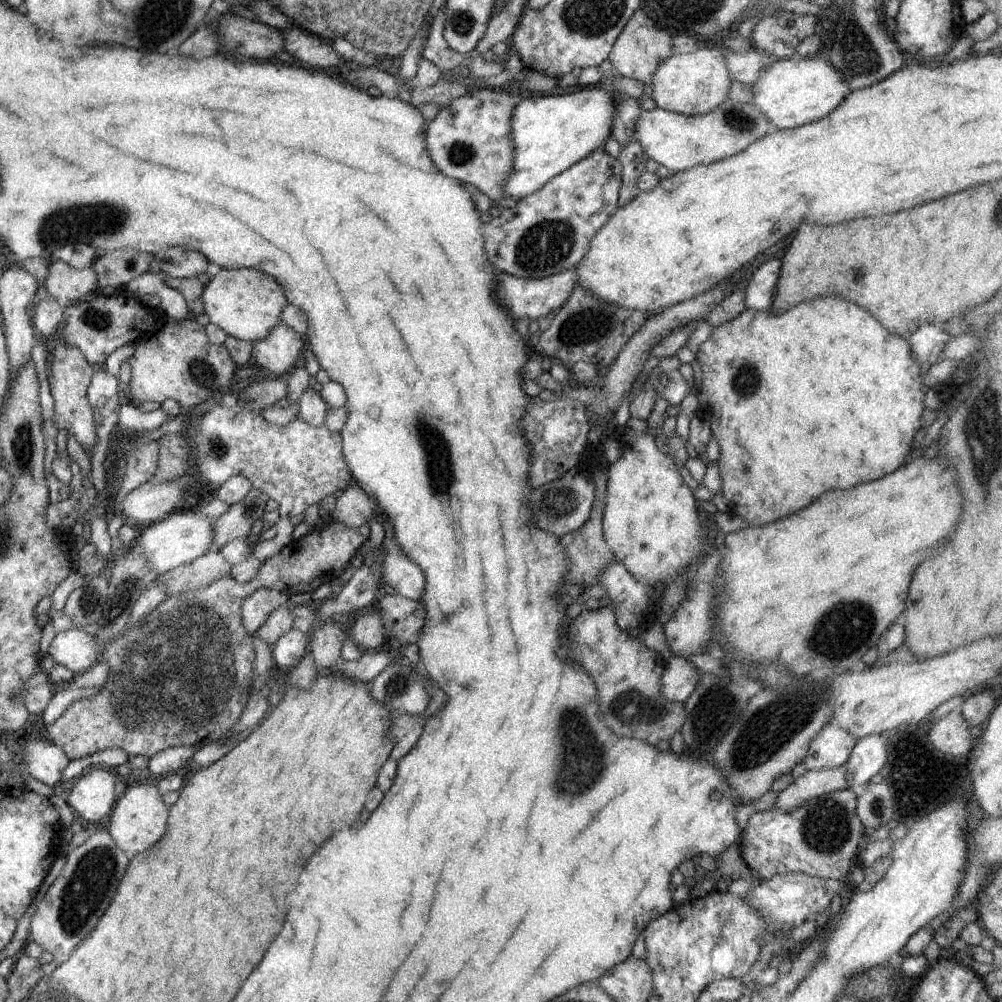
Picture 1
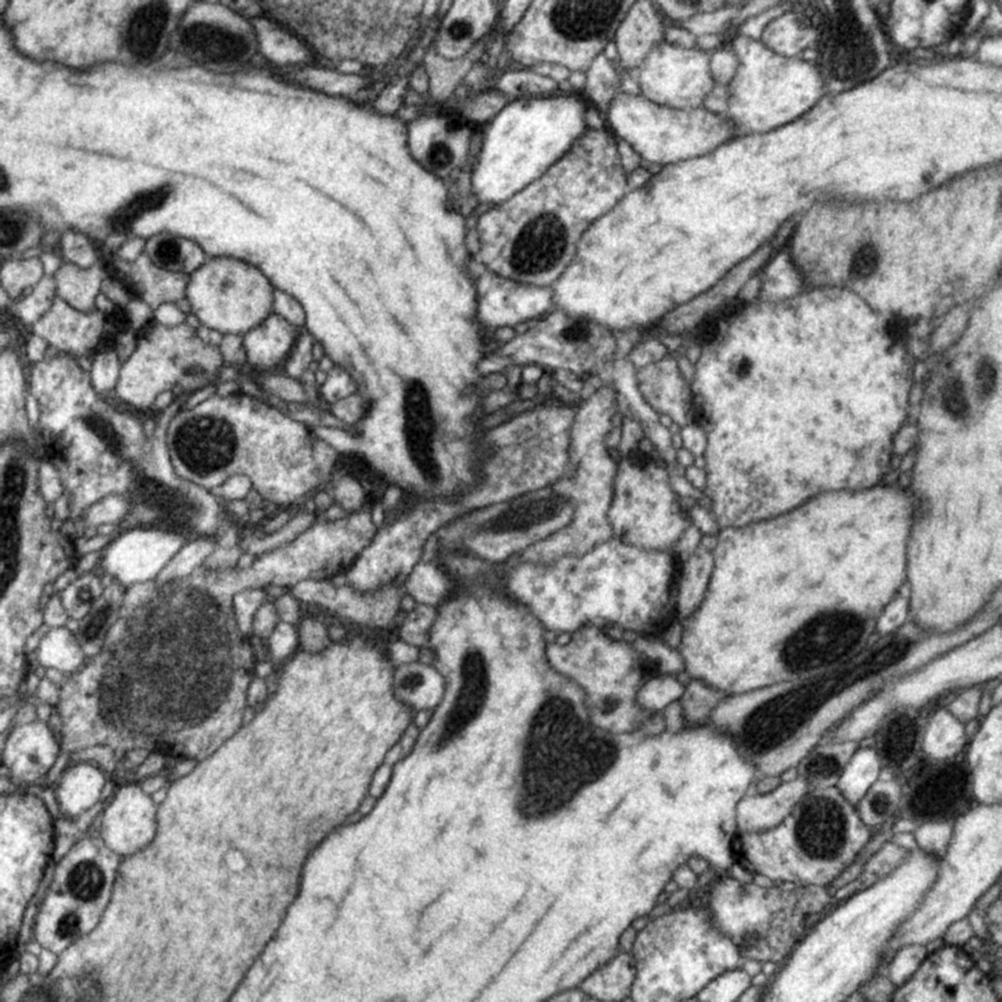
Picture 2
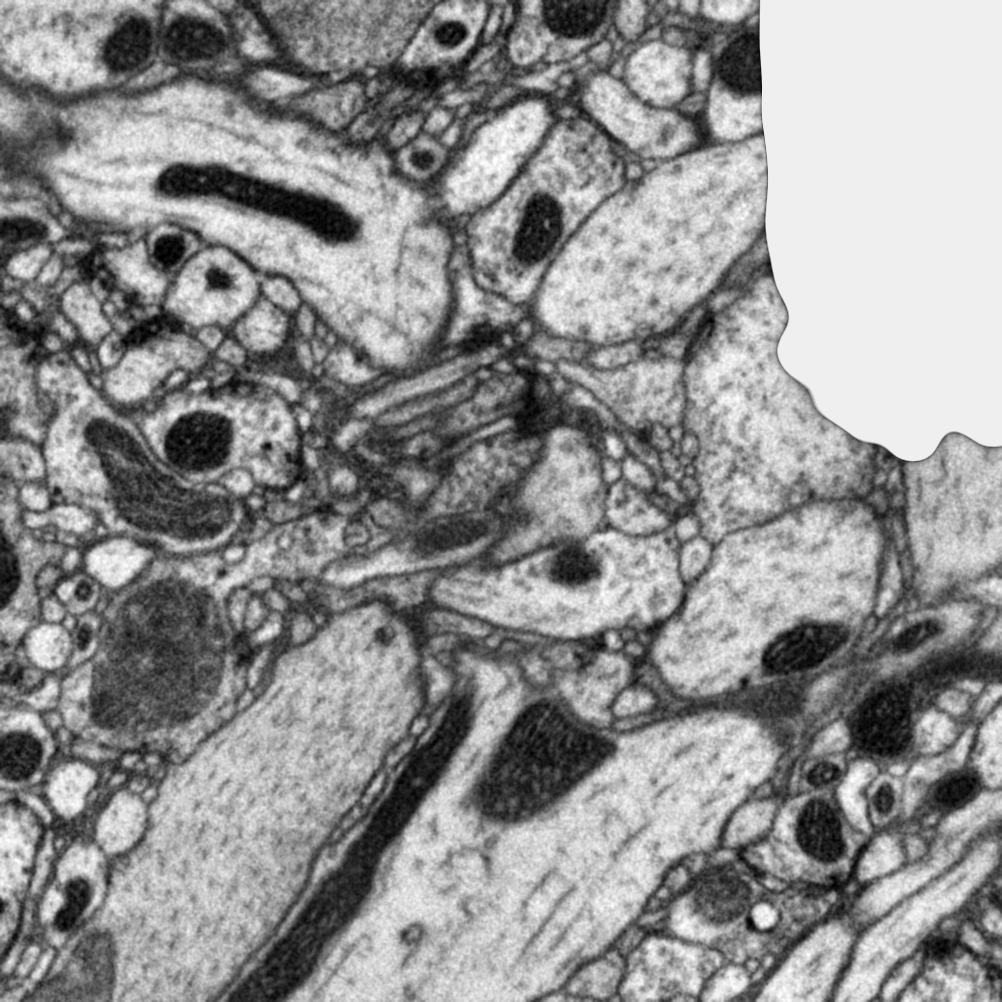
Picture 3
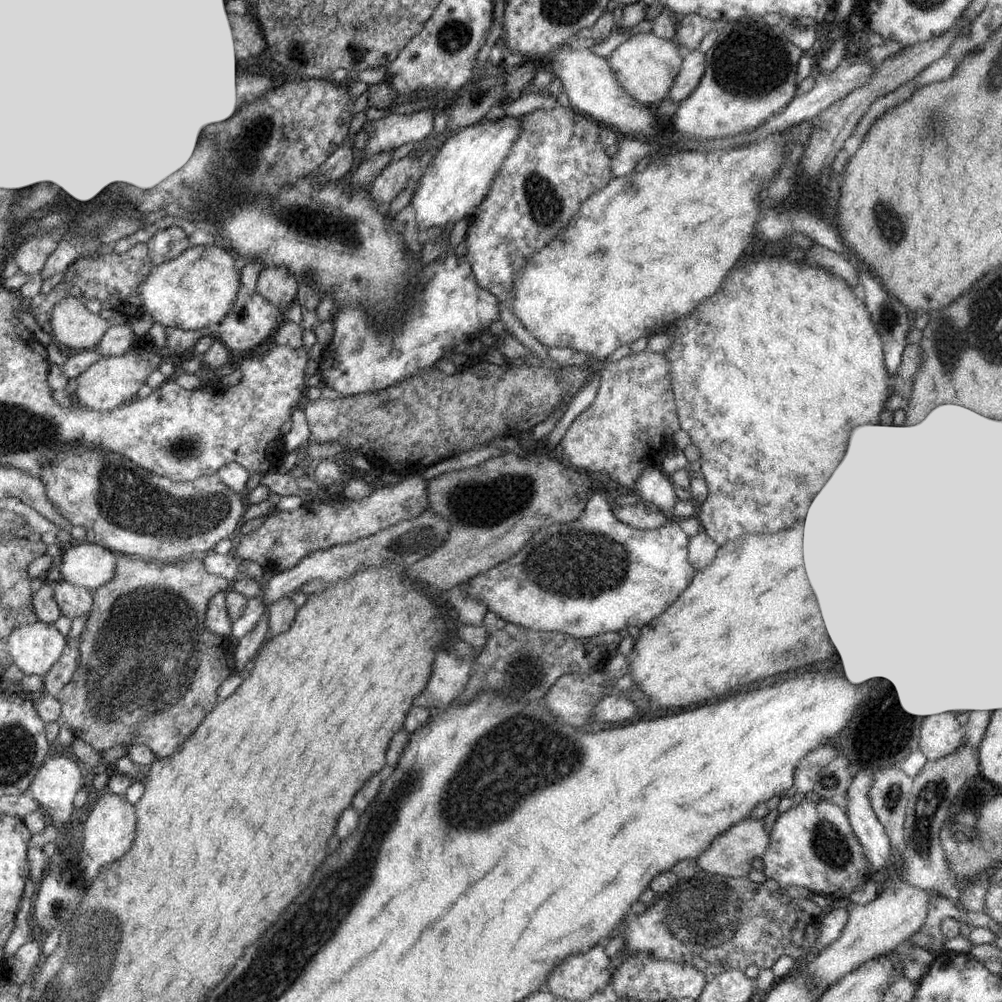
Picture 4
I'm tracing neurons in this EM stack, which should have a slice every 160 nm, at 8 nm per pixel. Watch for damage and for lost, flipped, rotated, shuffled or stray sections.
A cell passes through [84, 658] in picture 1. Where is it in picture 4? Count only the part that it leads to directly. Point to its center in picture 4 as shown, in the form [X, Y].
[37, 648]

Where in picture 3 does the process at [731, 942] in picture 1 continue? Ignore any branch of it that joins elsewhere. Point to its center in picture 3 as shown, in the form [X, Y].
[660, 967]

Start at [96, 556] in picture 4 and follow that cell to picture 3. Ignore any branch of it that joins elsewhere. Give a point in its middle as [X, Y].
[116, 560]

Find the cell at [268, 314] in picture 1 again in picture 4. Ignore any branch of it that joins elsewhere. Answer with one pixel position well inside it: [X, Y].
[200, 288]

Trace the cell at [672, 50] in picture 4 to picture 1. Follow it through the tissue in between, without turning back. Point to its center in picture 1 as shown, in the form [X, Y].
[691, 85]

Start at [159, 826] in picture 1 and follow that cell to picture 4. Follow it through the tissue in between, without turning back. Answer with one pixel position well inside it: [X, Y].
[111, 830]

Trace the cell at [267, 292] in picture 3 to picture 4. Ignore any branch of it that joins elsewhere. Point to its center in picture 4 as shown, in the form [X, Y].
[277, 286]

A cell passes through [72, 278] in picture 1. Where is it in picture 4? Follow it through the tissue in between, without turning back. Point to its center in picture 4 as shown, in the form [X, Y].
[73, 325]

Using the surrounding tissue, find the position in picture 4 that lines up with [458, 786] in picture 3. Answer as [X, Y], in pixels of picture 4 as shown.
[455, 779]

